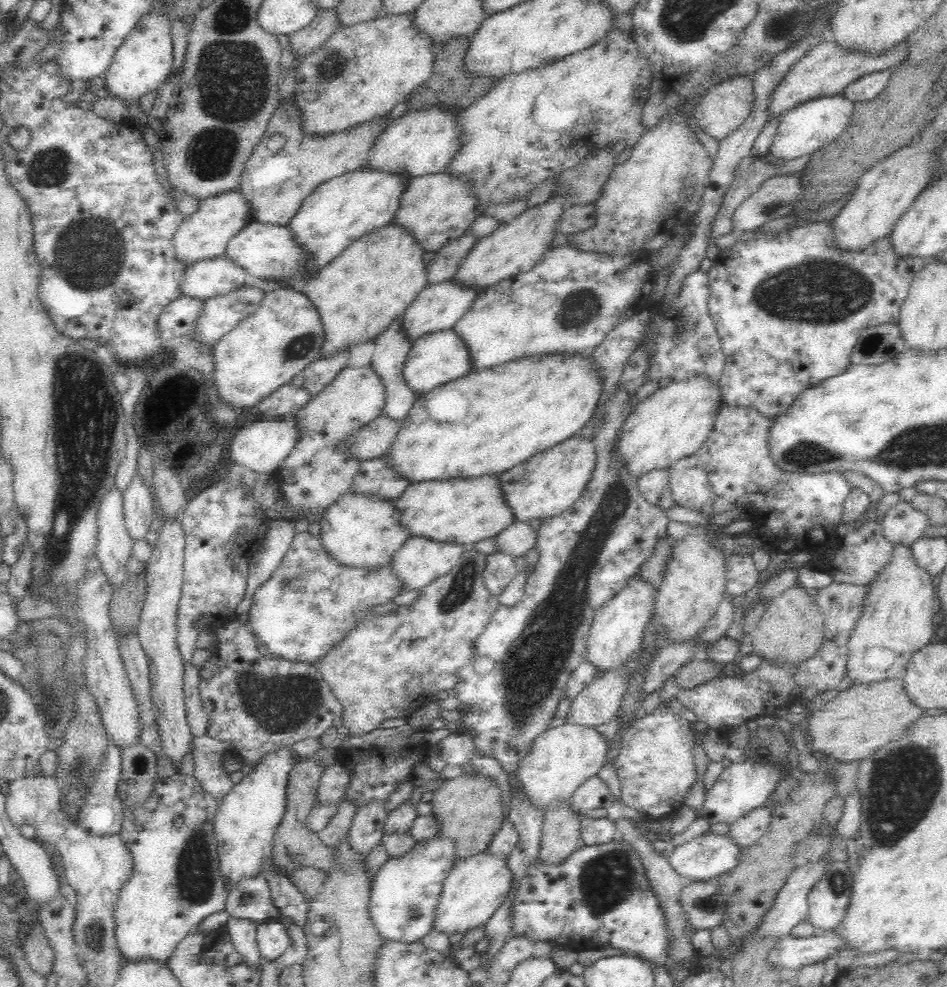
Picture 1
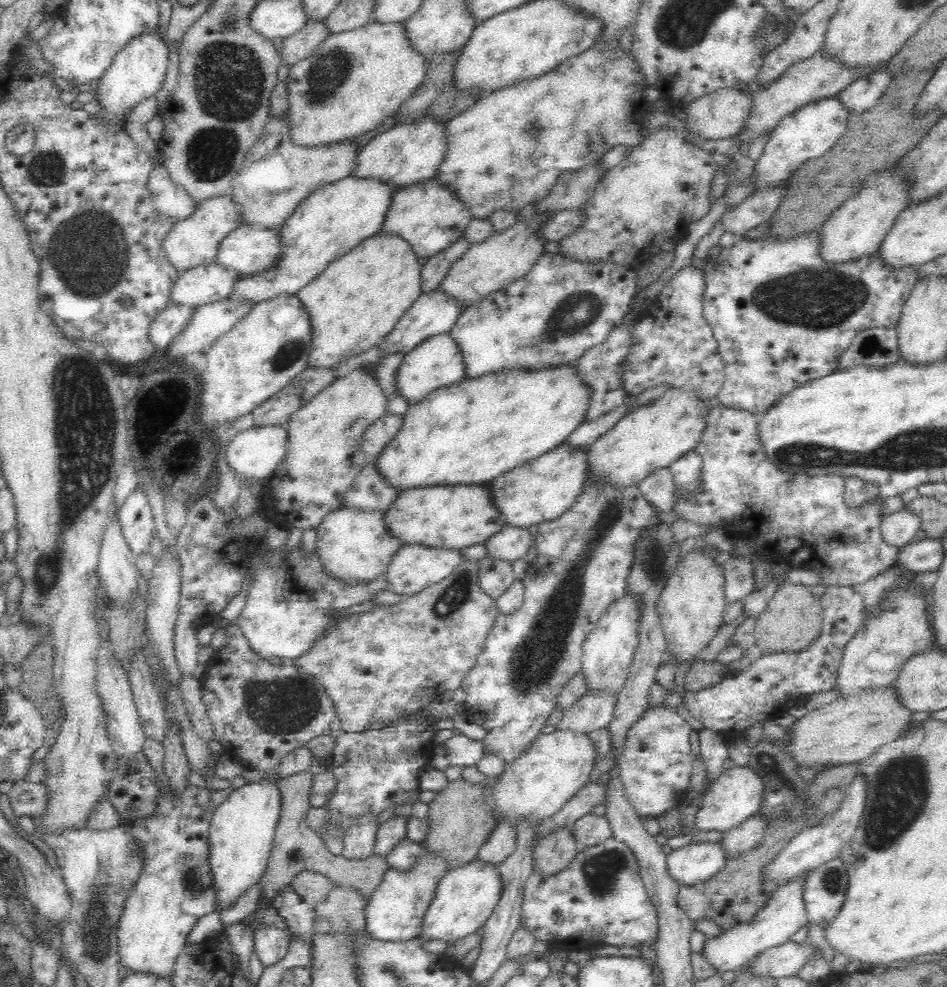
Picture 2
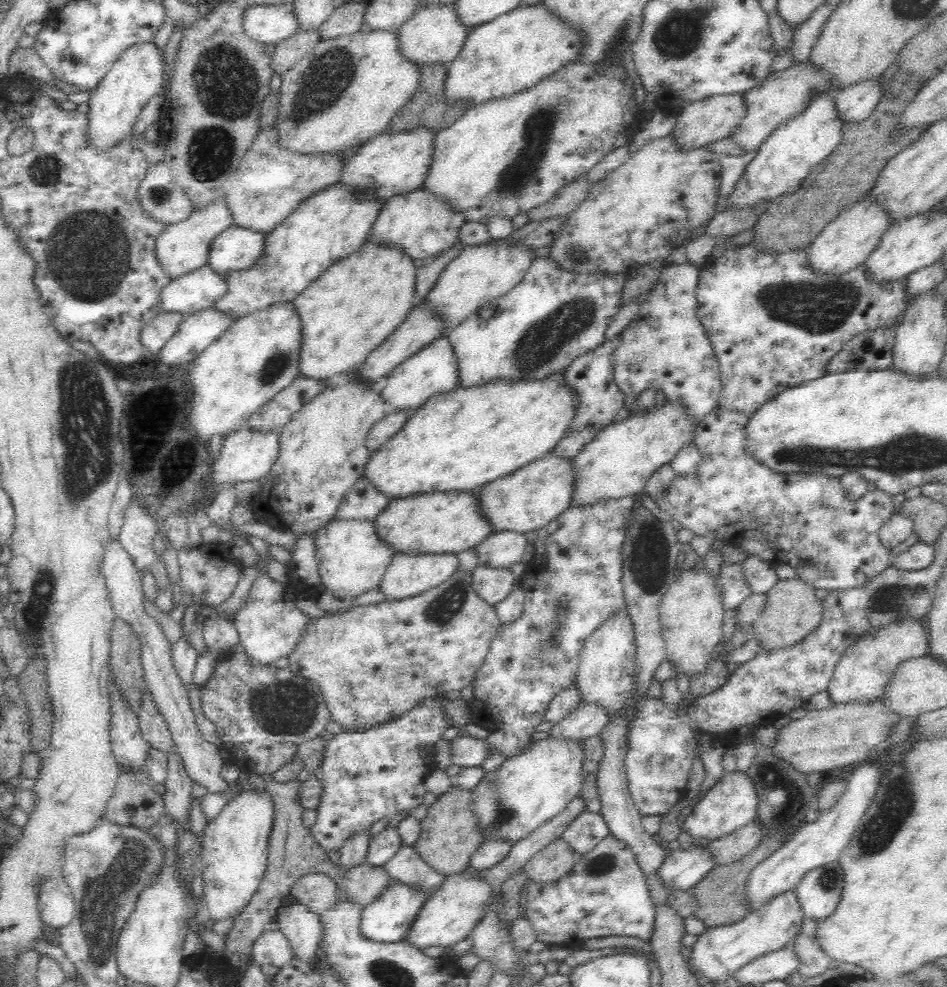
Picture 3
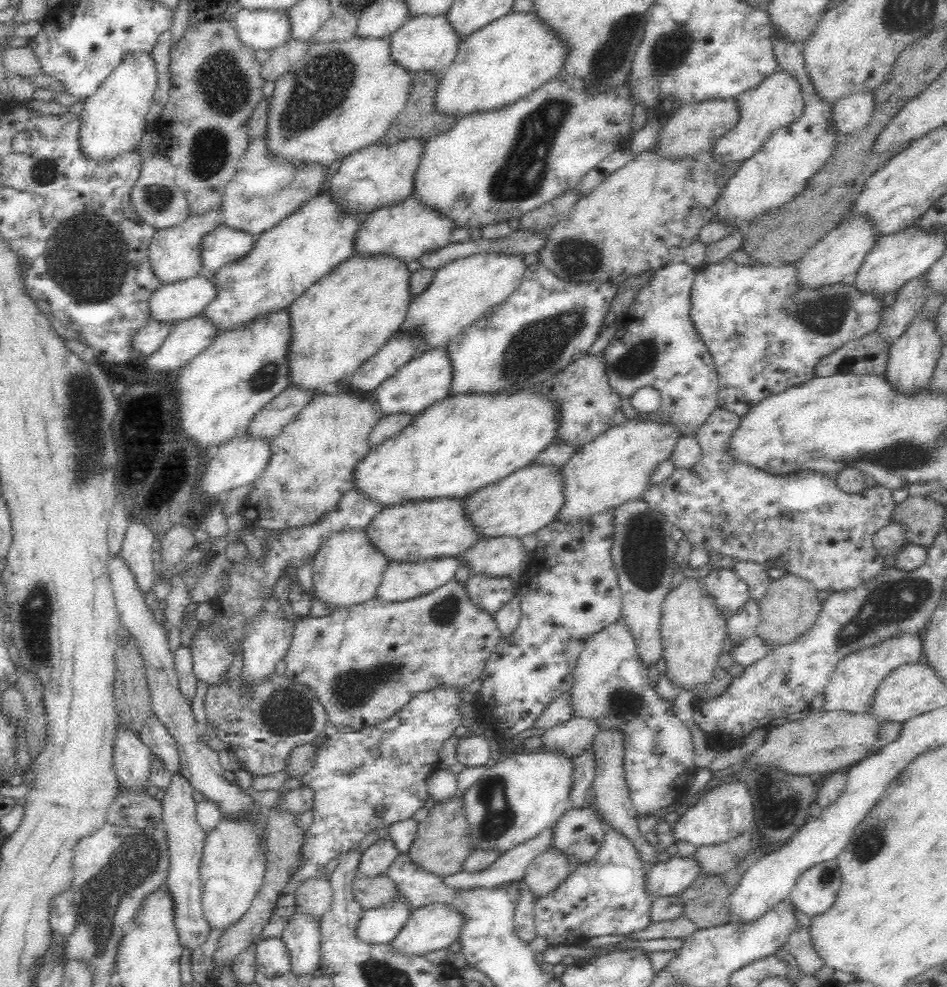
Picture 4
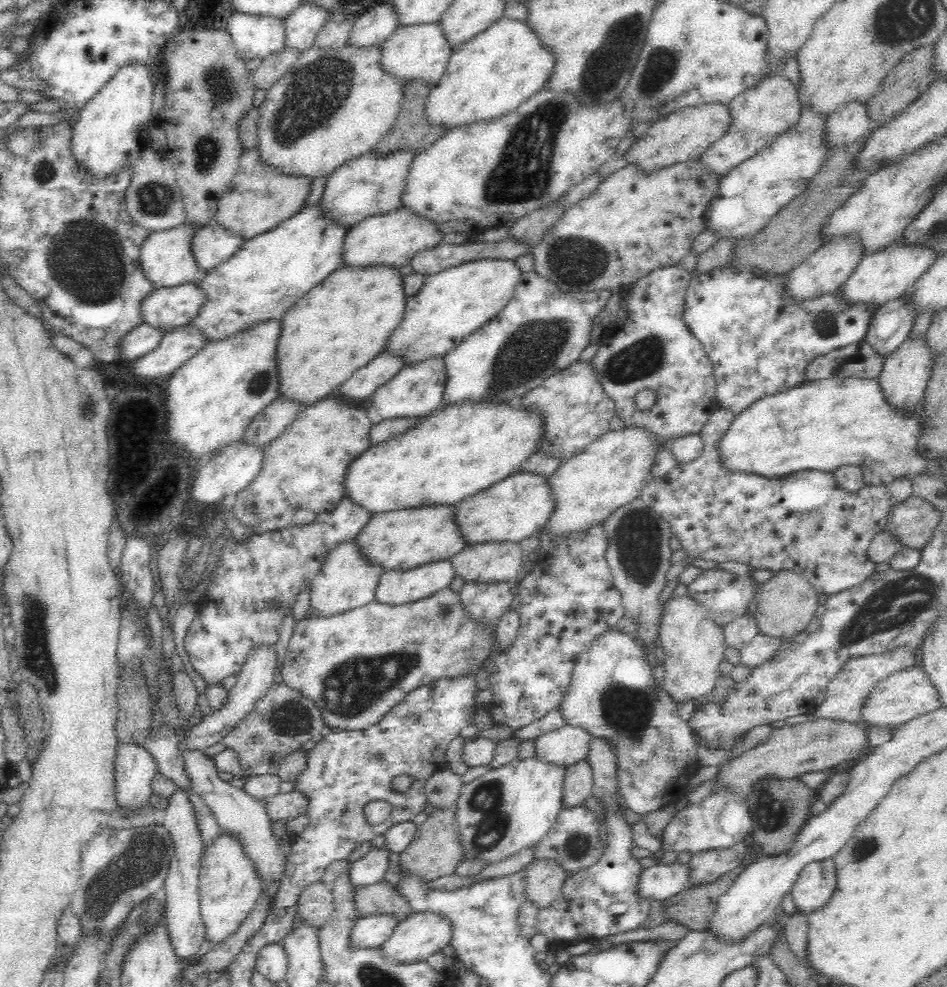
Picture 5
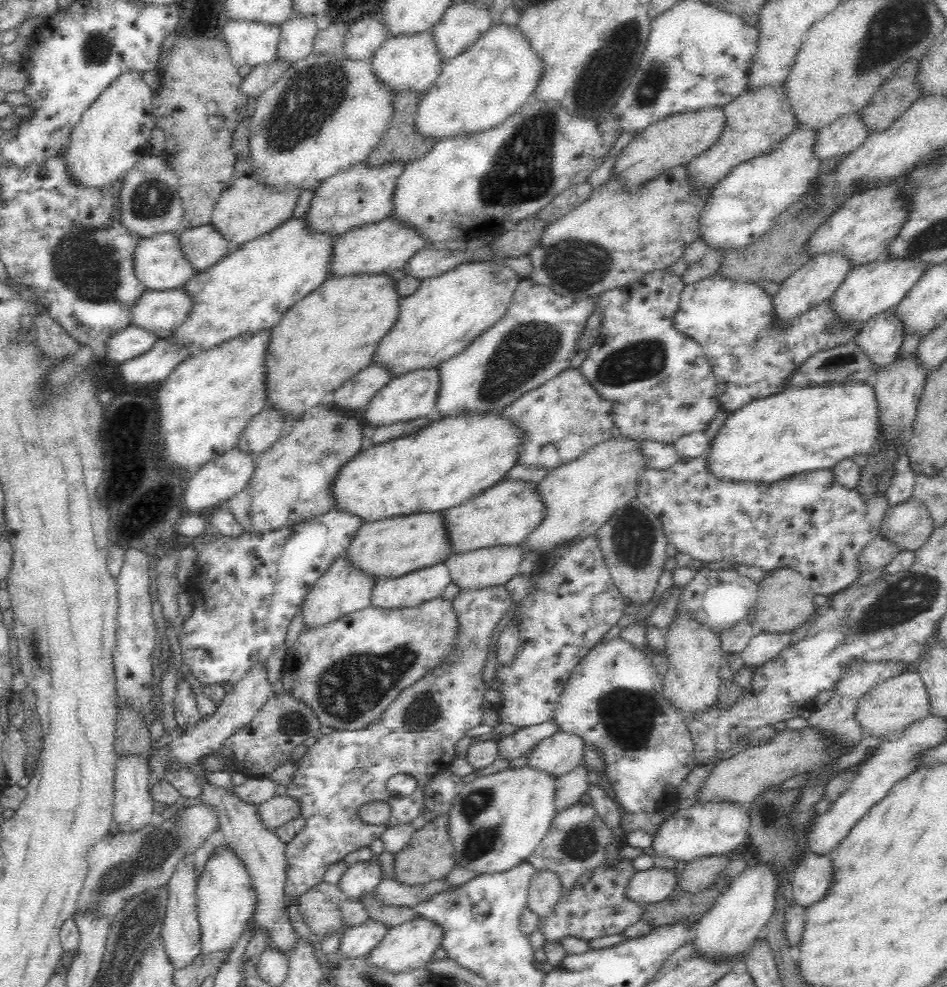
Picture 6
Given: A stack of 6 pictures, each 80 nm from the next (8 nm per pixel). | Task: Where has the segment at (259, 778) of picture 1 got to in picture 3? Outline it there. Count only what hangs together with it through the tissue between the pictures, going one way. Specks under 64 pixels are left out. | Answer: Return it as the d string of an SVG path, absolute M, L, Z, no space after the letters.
M249 786L248 790L242 788L234 798L222 806L222 810L214 818L211 818L203 839L199 862L202 866L204 893L206 893L204 896L206 899L205 914L208 914L213 922L229 914L240 914L256 892L267 869L274 816L274 797L266 789L256 789Z

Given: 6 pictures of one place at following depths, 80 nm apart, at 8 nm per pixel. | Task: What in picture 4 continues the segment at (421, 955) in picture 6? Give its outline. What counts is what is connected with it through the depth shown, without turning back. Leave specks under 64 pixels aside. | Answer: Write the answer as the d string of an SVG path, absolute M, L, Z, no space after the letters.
M436 901L415 909L410 920L404 924L404 928L392 943L402 952L425 955L430 951L447 949L450 944L459 940L464 928L466 928L466 913L462 908L456 908L450 901Z

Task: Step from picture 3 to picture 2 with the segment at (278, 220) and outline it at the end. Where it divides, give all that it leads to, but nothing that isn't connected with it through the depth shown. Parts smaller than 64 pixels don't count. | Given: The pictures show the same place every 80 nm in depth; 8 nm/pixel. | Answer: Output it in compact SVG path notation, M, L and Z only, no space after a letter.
M282 113L280 115L274 115L271 116L268 119L268 122L266 123L266 126L264 127L264 132L261 134L261 140L257 142L250 152L248 152L247 155L245 155L244 162L242 162L242 166L240 169L240 174L238 174L235 177L235 180L232 182L232 197L240 203L240 206L242 207L242 214L243 214L243 224L260 224L261 226L264 226L264 228L272 228L272 229L280 229L284 226L286 220L292 216L292 213L300 206L300 203L307 197L312 194L318 188L320 185L334 182L335 180L340 180L341 178L344 178L345 176L348 176L354 172L354 168L356 168L356 164L358 164L360 152L363 150L364 146L360 146L358 144L358 136L337 140L328 144L319 144L319 145L301 145L296 144L295 140L292 139L292 133L291 133L291 124L290 121L288 121L287 114Z

